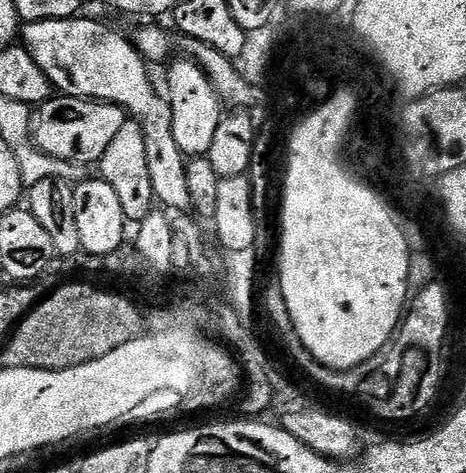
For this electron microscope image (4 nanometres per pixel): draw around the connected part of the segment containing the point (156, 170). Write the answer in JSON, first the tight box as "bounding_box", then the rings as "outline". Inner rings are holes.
{"bounding_box":[22,17,190,211],"outline":[[[84,17],[27,23],[22,30],[23,49],[34,56],[38,68],[46,72],[61,95],[121,106],[125,115],[139,122],[144,131],[146,160],[150,168],[150,184],[156,193],[155,201],[169,211],[187,211],[190,191],[186,184],[186,155],[178,148],[178,140],[174,140],[172,109],[167,97],[160,95],[159,98],[152,87],[152,78],[148,75],[149,63],[118,31],[111,30],[104,22]]]}

